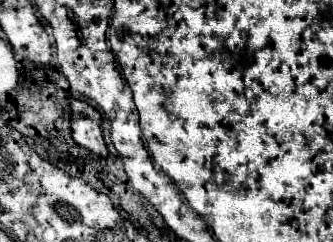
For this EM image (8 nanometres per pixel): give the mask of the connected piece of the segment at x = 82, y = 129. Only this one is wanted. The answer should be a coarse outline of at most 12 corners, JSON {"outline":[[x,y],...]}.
{"outline":[[70,99],[72,139],[106,157],[100,113]]}

